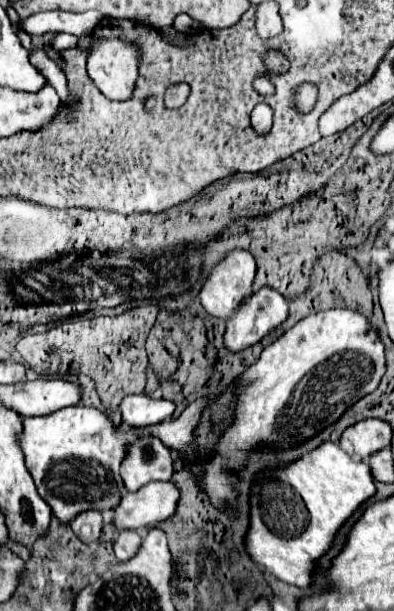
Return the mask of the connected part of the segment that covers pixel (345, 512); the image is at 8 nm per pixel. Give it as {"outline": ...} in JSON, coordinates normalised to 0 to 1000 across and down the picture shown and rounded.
{"outline":[[[827,722],[792,741],[772,745],[761,755],[731,761],[716,771],[695,771],[695,784],[660,784],[645,794],[635,813],[640,833],[635,833],[635,872],[624,879],[624,899],[635,912],[660,928],[670,928],[675,938],[695,941],[721,954],[751,957],[761,964],[782,964],[787,954],[797,951],[802,918],[838,902],[863,863],[949,807],[954,807],[954,794],[949,794],[939,761],[888,748],[853,725]]]}

